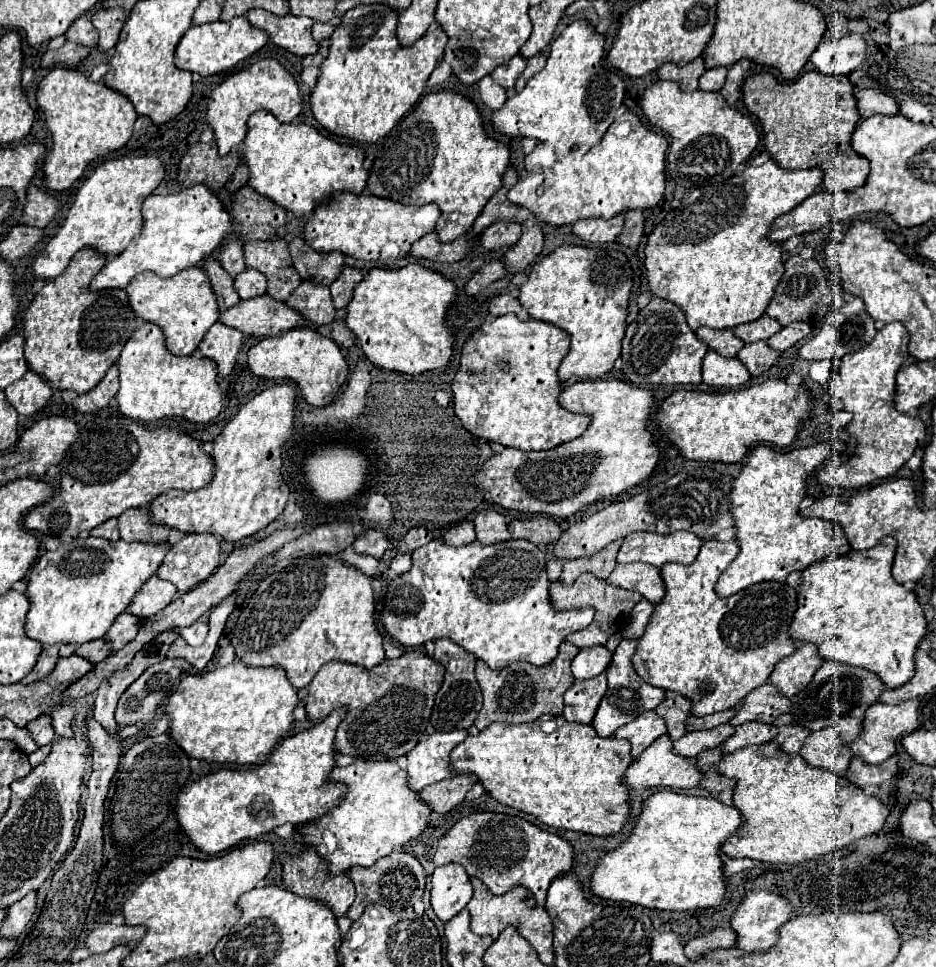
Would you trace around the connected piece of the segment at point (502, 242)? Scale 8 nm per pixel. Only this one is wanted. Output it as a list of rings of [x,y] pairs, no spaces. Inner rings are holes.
[[[494,222],[482,232],[482,246],[486,250],[496,250],[504,246],[512,246],[522,234],[522,226],[516,222]]]

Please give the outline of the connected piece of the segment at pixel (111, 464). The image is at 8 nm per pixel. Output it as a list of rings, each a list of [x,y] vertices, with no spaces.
[[[54,392],[54,398],[46,406],[46,416],[62,414],[78,420],[82,424],[82,436],[78,442],[70,448],[70,452],[64,456],[64,462],[60,462],[60,490],[56,492],[50,502],[44,502],[36,508],[32,508],[26,518],[24,526],[30,530],[38,530],[52,536],[76,536],[82,530],[92,530],[98,524],[102,524],[108,518],[118,518],[128,508],[142,508],[148,506],[156,496],[160,496],[166,490],[180,488],[180,490],[198,490],[206,486],[214,478],[214,458],[204,452],[204,444],[190,438],[188,434],[180,432],[178,428],[160,426],[156,430],[146,430],[146,426],[140,426],[138,422],[120,416],[116,412],[116,402],[108,404],[104,410],[96,414],[82,414],[74,408],[66,406],[60,398],[60,392]]]

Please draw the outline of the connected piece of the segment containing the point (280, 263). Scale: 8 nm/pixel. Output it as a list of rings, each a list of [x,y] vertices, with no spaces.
[[[256,240],[244,244],[248,268],[256,268],[268,278],[268,294],[286,300],[302,282],[292,266],[286,240]]]

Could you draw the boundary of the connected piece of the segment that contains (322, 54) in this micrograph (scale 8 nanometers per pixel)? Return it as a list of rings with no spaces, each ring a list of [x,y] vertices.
[[[324,40],[324,42],[320,42],[320,50],[316,54],[304,56],[304,60],[302,60],[304,68],[308,68],[308,66],[320,66],[326,60],[326,56],[328,56],[328,46],[330,46],[330,42]]]

